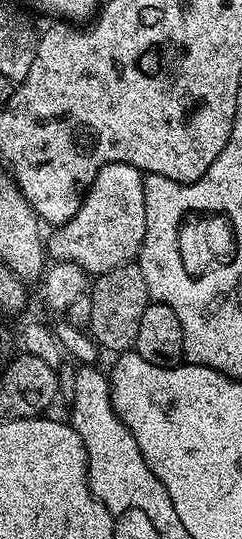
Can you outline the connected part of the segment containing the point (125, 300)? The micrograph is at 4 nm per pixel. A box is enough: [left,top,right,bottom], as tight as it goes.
[87,262,150,354]

